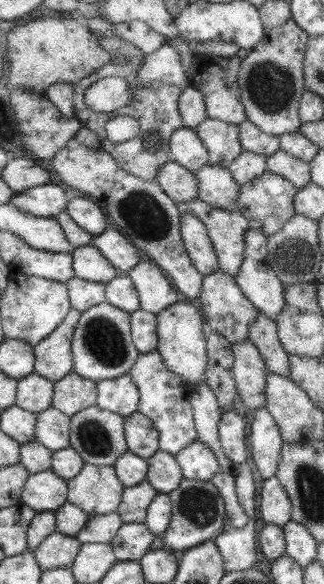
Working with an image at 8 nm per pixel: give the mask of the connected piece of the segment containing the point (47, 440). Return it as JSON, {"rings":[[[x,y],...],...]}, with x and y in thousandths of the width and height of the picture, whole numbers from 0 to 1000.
{"rings":[[[154,699],[114,707],[117,757],[160,772],[188,772],[219,765],[219,712],[179,699]]]}

